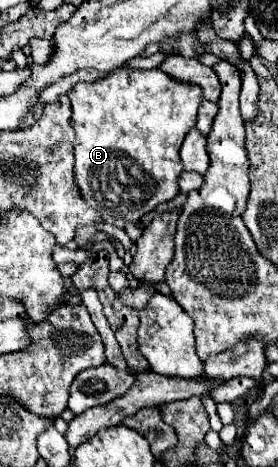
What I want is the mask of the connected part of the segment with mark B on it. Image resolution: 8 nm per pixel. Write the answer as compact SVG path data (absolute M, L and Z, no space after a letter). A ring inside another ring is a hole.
M119 67L113 75L97 81L81 81L67 93L71 101L71 127L75 129L75 175L85 201L103 215L105 223L125 227L147 215L159 203L171 201L179 193L177 177L183 171L179 149L185 135L195 127L197 107L203 99L201 87L177 81L159 69ZM101 177L109 183L109 197L101 197Z

